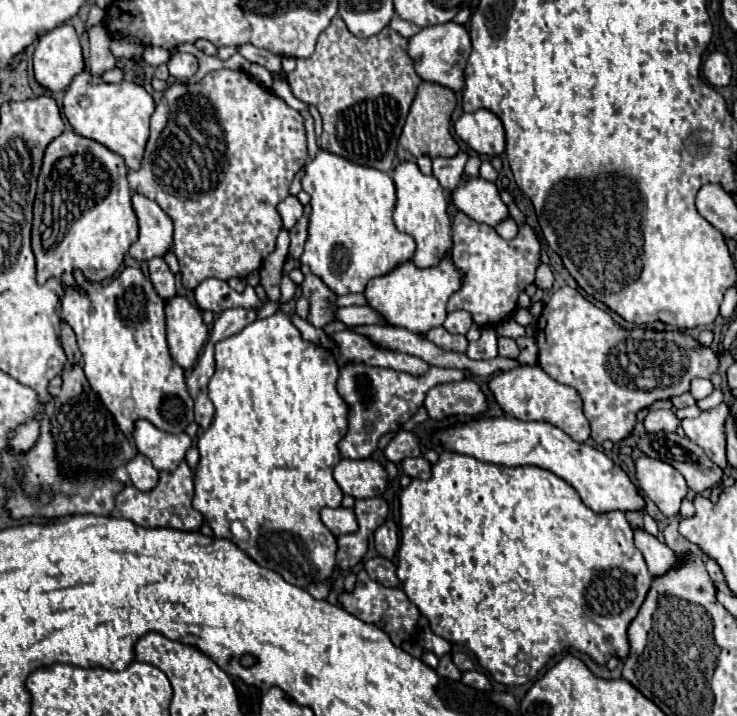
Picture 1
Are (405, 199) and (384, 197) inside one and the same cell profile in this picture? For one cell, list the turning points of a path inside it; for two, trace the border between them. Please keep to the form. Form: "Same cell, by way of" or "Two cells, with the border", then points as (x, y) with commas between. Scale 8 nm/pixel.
Two cells, with the border (390, 174), (396, 185), (396, 209), (393, 211), (393, 221), (400, 232), (409, 234), (416, 241), (416, 252), (414, 252), (412, 260)

